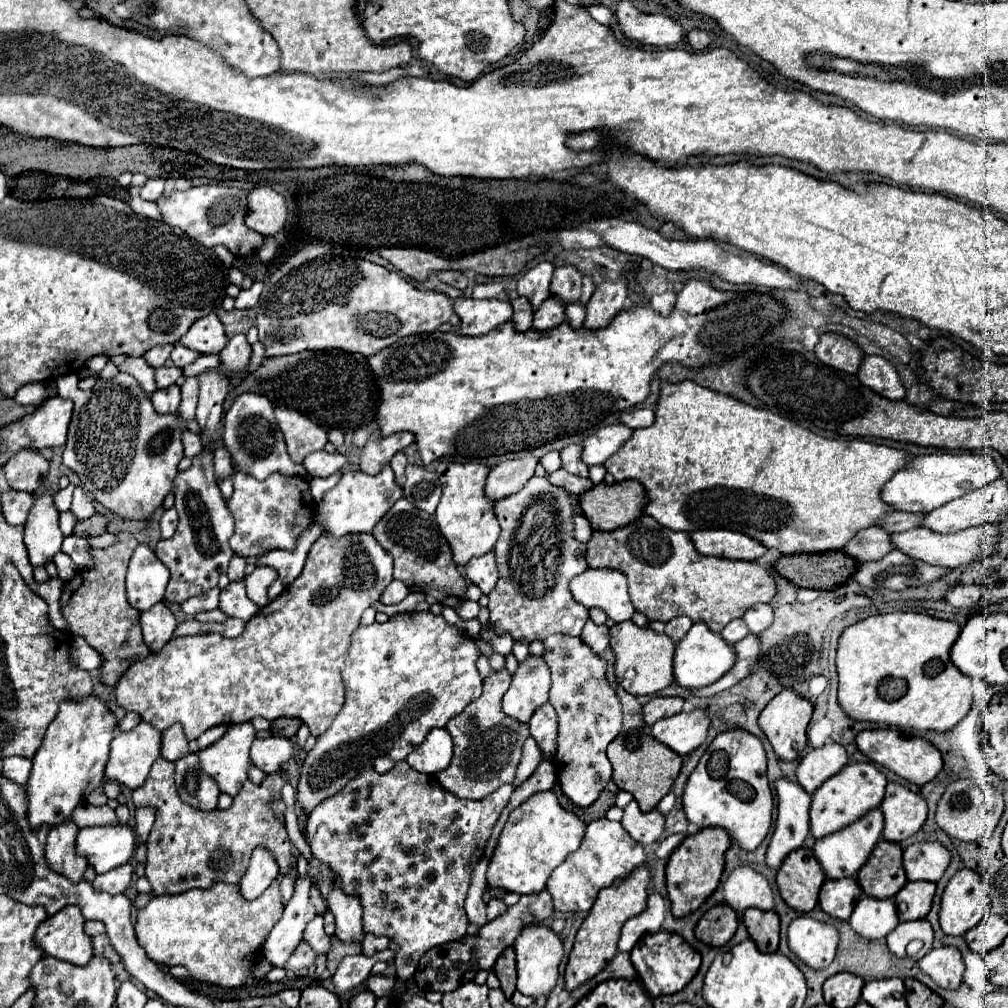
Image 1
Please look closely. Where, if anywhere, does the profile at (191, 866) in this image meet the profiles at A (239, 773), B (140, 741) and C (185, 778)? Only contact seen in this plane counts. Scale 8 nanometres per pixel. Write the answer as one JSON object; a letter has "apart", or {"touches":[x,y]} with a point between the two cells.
{"A":{"touches":[241,787]},"B":{"touches":[148,774]},"C":{"touches":[182,800]}}

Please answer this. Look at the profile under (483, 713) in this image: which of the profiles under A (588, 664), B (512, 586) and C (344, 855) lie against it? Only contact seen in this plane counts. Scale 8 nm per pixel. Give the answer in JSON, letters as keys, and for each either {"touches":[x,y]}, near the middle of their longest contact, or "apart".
{"A":"apart","B":"apart","C":{"touches":[467,798]}}

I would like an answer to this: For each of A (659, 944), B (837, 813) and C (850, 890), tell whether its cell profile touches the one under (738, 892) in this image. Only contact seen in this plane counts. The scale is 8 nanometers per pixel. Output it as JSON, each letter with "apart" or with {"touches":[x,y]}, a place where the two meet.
{"A":"apart","B":"apart","C":"apart"}

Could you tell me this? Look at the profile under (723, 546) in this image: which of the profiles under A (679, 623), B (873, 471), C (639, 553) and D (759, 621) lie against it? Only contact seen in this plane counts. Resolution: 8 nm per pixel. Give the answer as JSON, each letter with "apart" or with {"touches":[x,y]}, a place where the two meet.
{"A":"apart","B":{"touches":[733,530]},"C":{"touches":[716,556]},"D":"apart"}

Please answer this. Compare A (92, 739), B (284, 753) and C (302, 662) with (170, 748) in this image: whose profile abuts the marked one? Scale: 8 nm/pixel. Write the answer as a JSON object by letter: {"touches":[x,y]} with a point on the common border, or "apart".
{"A":"apart","B":"apart","C":{"touches":[181,726]}}

